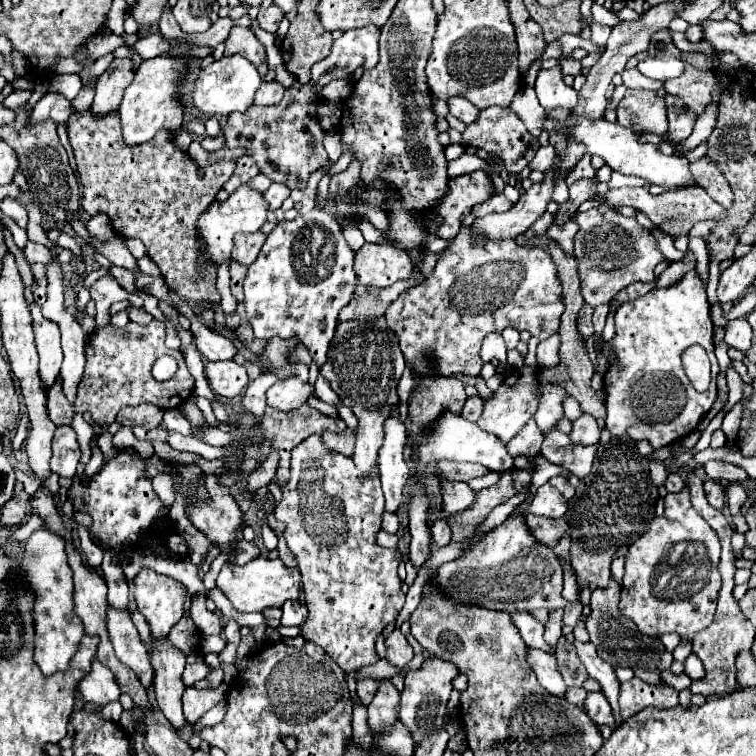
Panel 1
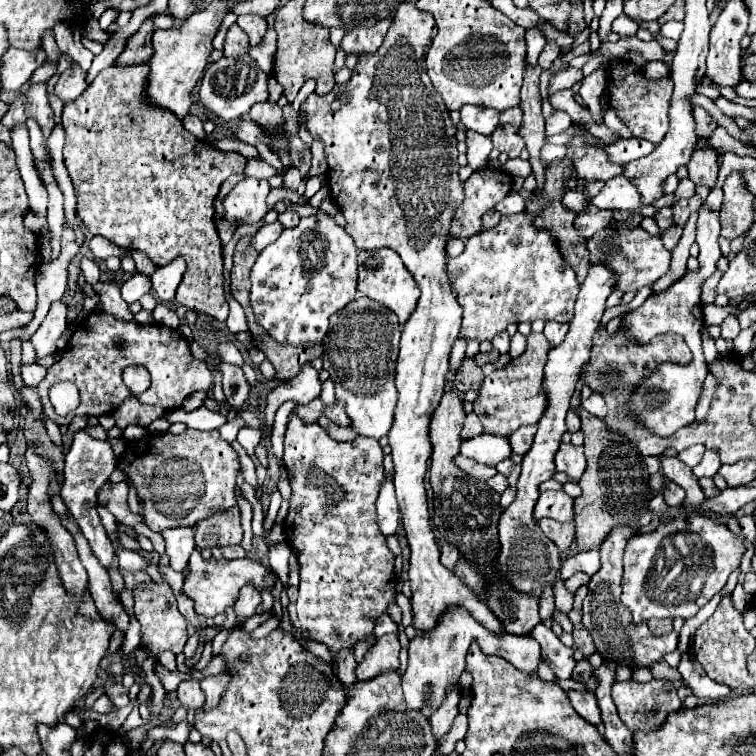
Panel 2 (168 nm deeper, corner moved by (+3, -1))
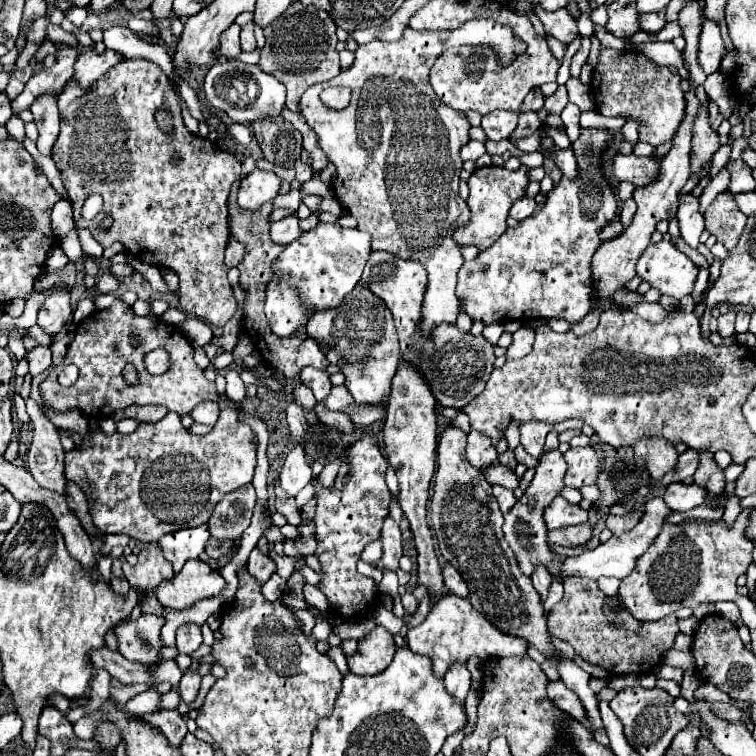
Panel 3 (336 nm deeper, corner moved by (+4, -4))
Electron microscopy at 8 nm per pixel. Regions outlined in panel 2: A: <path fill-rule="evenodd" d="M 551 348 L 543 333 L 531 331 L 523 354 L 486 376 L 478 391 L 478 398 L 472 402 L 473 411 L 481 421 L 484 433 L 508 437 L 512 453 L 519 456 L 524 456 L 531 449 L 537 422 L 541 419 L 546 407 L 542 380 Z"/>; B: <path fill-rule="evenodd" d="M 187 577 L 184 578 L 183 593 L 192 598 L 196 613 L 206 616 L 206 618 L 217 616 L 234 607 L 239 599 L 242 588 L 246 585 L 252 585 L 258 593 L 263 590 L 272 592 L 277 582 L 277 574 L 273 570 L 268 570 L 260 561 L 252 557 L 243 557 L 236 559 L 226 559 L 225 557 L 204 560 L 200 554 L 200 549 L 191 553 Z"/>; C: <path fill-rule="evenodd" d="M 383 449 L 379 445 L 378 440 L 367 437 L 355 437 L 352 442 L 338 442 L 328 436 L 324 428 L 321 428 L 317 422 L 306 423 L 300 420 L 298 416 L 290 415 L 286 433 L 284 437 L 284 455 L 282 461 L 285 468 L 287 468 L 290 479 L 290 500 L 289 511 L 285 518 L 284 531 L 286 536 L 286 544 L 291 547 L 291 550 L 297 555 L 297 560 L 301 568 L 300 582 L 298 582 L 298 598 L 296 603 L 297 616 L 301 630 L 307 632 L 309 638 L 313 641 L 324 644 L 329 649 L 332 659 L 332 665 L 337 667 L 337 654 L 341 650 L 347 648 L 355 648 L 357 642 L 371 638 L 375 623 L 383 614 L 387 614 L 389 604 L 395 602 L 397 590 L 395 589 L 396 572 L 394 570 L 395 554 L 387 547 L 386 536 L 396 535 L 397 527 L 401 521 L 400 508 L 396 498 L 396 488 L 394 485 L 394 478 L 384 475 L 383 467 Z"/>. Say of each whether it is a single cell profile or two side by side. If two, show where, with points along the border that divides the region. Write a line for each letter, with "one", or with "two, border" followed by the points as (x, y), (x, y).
A: two, border (535, 425), (521, 425), (508, 437)
B: one
C: two, border (384, 475), (378, 487), (375, 508), (377, 514), (376, 524), (385, 537)

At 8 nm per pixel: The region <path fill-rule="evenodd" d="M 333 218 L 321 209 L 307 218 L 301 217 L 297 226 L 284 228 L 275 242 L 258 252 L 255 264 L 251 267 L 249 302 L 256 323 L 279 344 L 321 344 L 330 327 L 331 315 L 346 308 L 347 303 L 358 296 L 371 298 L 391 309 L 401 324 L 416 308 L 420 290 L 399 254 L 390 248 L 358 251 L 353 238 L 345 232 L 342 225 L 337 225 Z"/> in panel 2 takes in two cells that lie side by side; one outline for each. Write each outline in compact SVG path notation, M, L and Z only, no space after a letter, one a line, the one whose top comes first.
M321 209L311 216L301 217L298 225L284 228L275 242L258 252L250 270L251 289L249 302L259 323L279 344L321 344L330 327L331 315L346 308L358 293L358 249L353 238L337 225L333 216Z
M390 248L358 251L357 264L359 296L371 298L391 309L403 324L415 310L420 290L413 276L407 271L407 267L403 265L399 254Z

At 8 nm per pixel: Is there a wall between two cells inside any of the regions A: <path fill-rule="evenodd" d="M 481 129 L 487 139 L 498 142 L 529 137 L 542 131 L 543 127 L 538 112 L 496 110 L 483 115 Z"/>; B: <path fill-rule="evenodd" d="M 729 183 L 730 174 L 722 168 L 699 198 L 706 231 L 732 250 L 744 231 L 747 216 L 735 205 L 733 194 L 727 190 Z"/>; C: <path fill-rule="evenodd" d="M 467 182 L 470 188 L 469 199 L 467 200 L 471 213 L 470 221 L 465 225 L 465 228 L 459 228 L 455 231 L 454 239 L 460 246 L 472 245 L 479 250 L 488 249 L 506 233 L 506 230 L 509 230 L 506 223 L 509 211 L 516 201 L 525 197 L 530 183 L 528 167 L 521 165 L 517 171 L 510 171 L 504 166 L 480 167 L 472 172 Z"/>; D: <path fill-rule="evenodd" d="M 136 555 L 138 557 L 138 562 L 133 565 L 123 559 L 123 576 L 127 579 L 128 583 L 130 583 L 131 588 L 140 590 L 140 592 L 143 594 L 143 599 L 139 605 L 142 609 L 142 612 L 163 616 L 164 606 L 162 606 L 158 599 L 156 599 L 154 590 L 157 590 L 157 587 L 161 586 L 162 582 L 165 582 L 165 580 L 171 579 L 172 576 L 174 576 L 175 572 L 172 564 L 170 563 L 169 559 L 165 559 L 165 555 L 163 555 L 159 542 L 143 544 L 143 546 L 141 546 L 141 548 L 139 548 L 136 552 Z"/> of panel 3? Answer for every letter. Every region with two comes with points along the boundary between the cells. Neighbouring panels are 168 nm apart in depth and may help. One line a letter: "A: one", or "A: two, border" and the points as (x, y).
A: two, border (519, 112), (517, 124), (510, 135), (511, 138)
B: two, border (727, 190), (723, 190), (703, 213)
C: one
D: one

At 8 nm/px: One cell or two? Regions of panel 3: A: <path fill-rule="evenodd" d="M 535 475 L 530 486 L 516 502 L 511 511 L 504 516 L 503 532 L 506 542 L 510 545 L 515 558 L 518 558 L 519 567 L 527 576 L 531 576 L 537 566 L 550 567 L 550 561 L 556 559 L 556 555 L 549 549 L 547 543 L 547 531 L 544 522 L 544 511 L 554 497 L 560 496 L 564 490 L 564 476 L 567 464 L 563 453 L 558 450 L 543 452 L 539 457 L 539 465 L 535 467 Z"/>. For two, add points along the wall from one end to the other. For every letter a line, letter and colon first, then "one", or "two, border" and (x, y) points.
A: one

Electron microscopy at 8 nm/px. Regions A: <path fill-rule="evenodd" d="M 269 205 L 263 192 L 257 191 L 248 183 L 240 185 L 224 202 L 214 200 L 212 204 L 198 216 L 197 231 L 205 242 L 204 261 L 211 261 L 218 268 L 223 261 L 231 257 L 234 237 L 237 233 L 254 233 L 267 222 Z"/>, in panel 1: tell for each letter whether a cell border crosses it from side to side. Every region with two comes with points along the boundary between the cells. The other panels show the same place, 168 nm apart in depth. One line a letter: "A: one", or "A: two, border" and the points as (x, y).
A: one

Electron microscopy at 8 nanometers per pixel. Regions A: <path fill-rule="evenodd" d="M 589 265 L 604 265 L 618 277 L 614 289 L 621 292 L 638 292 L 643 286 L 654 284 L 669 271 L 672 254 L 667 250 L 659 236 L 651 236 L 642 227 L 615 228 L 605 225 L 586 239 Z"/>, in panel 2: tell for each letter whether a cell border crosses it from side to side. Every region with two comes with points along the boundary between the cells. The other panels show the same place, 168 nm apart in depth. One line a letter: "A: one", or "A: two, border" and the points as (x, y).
A: one

